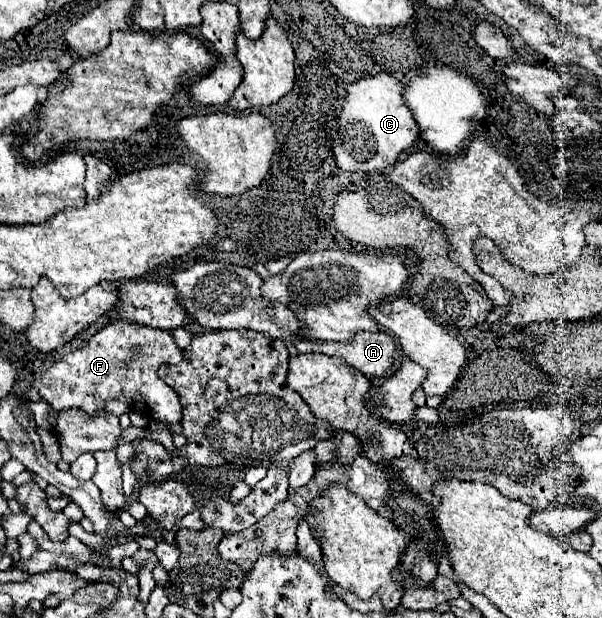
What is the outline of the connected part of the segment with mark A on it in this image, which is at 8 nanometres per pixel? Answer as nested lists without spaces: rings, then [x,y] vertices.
[[[357,332],[351,342],[299,340],[295,342],[295,350],[299,354],[321,352],[327,356],[343,358],[349,366],[357,368],[367,378],[389,374],[399,356],[393,336],[385,332]]]

